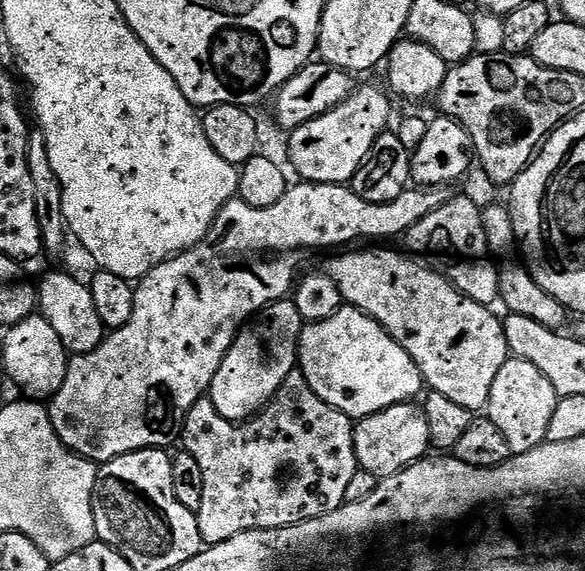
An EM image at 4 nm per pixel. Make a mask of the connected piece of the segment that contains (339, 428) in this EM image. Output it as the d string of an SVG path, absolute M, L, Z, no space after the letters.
M293 371L290 375L286 375L282 387L272 396L272 400L255 417L243 423L222 419L222 415L218 415L218 411L214 407L212 398L207 395L201 397L198 403L194 403L194 407L190 407L188 417L184 420L182 449L183 452L194 455L194 459L198 459L198 464L202 466L202 507L196 514L196 518L198 519L198 527L202 531L205 546L211 547L223 541L229 541L234 539L234 535L242 535L246 531L254 531L255 529L285 529L315 517L325 517L333 513L335 509L342 508L346 499L346 487L350 483L350 479L354 479L358 468L354 439L352 438L353 428L353 418L334 407L330 407L322 399L318 399L318 395L310 387L310 383L306 383L303 373L299 371Z

